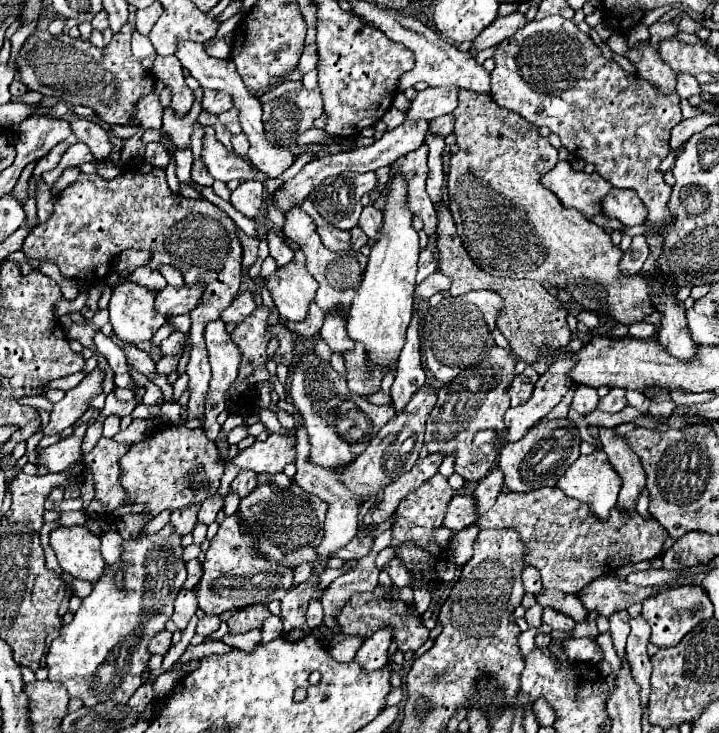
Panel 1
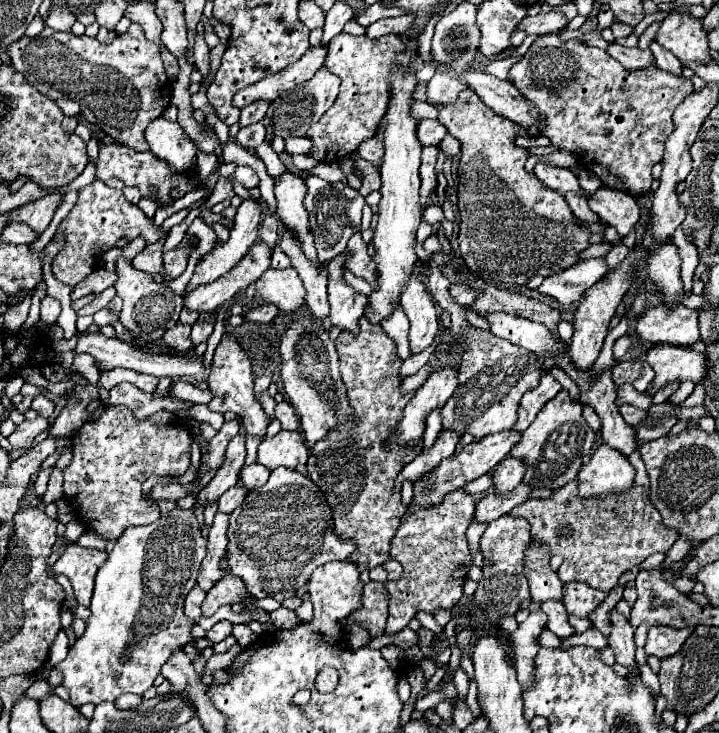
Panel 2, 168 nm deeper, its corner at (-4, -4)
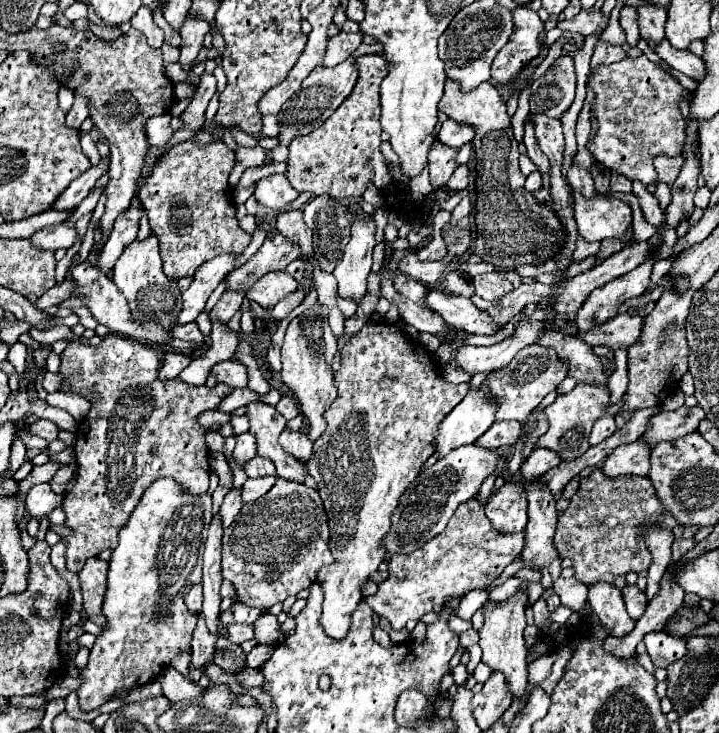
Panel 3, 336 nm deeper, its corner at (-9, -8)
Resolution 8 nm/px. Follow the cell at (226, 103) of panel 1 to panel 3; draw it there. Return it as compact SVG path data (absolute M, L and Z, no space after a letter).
M339 33L335 37L329 39L329 51L325 55L325 63L327 67L335 67L341 61L345 61L347 57L351 57L351 53L363 43L363 33Z

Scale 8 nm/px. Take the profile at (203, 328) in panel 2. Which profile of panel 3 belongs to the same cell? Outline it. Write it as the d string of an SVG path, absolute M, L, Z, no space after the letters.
M225 291L225 293L221 295L221 299L217 301L217 305L211 309L209 315L221 317L221 319L225 319L225 321L231 319L233 313L235 313L237 309L241 309L243 297L245 297L243 291Z

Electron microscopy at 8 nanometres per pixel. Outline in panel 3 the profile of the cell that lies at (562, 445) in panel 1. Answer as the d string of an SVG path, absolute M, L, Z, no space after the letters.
M577 383L577 387L573 391L559 395L545 409L545 415L549 419L549 429L541 437L541 443L537 447L549 447L549 449L557 451L563 461L569 461L569 459L583 455L589 449L587 437L589 437L589 431L591 431L591 425L595 423L595 419L605 415L605 413L617 415L619 407L621 407L621 405L613 405L607 409L607 405L609 405L608 395L610 395L608 388L591 385L591 383Z

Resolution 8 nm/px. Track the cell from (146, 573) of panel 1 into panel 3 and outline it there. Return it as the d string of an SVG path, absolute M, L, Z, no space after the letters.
M157 479L141 497L135 507L129 523L121 529L119 545L113 549L113 557L109 561L109 587L103 603L103 615L107 617L107 627L97 637L89 663L81 675L85 683L79 687L79 707L83 711L93 711L107 701L121 701L131 689L161 673L161 667L167 667L173 657L181 651L189 653L189 639L197 625L197 615L191 613L183 599L185 591L193 583L201 581L201 555L205 547L205 527L209 527L211 519L211 495L189 495L181 489L175 479Z

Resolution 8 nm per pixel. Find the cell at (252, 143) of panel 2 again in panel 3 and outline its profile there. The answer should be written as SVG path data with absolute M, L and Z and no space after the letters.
M265 115L263 117L263 135L267 137L277 137L279 135L279 119L277 115Z

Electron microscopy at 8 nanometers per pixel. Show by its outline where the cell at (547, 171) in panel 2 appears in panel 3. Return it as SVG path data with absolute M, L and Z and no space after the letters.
M527 117L527 119L525 119L525 139L523 139L523 143L525 143L525 147L527 147L529 159L537 165L537 169L539 169L541 173L547 173L547 171L549 171L549 157L539 149L533 127L535 127L535 125L533 125L533 119Z

